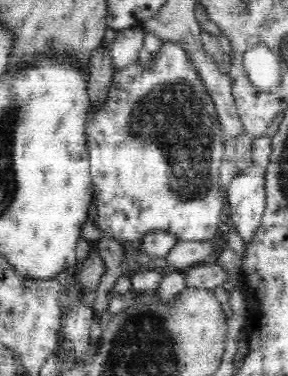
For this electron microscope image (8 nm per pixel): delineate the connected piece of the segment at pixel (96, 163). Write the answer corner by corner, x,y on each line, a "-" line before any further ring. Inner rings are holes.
165,42
161,45
156,58
151,63
149,70
140,67
139,62
135,61
126,68
120,69
113,74
113,79
109,88
104,104
100,108
89,105
86,109
88,113
86,121
86,141
88,142
89,163
92,182
92,196
96,205
97,220
95,224
101,229
104,235
114,238
119,242
135,242
142,238
146,233
169,232
177,236
177,241
207,241
218,239
222,233
221,209
223,209
223,198
220,191
220,167
224,159
223,142
226,139
222,131
221,122
218,120
218,113
214,106
212,97
207,93
204,83
201,81
195,66
188,58
188,53
177,42

